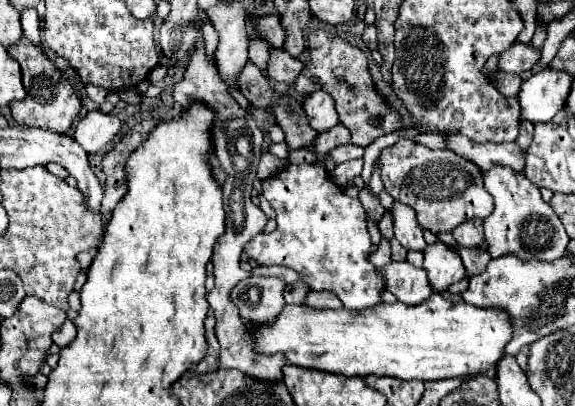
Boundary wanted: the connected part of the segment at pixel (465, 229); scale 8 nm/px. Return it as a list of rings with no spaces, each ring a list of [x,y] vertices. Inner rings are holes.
[[[471,219],[471,221],[465,221],[461,223],[459,227],[455,227],[451,231],[453,239],[457,241],[457,245],[461,247],[479,247],[483,245],[485,241],[485,235],[483,235],[483,221],[481,219]]]

